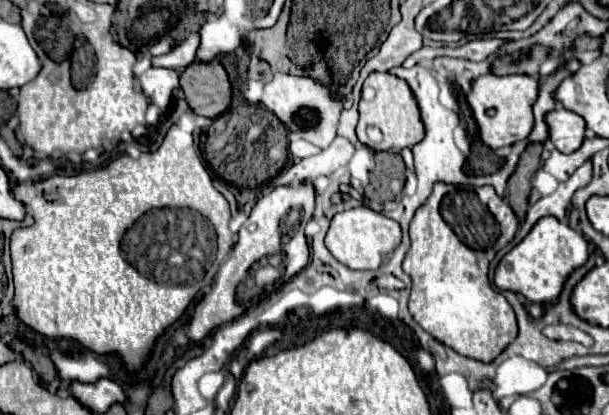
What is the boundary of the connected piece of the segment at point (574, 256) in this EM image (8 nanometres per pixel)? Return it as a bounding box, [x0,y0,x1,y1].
[494,216,588,304]

